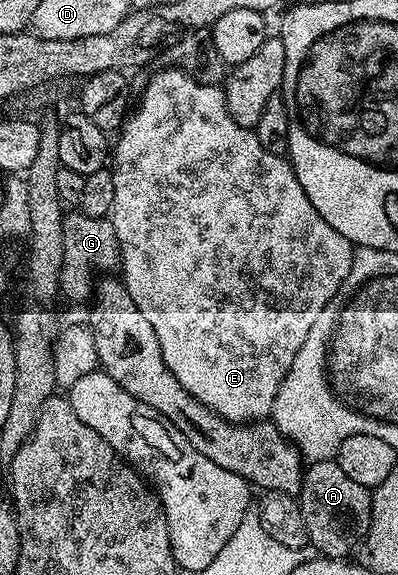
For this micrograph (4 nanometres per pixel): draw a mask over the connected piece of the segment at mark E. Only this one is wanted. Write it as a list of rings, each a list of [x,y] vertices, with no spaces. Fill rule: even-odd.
[[[164,69],[161,75],[156,75],[149,81],[148,88],[140,99],[140,108],[135,111],[136,108],[125,118],[124,126],[118,132],[120,140],[117,143],[115,140],[114,143],[116,167],[111,168],[114,177],[114,205],[110,218],[120,246],[124,287],[142,317],[150,321],[150,329],[154,329],[154,337],[158,337],[164,363],[170,373],[174,373],[182,389],[186,389],[186,393],[193,395],[199,403],[230,423],[263,420],[271,416],[274,397],[290,365],[294,365],[294,357],[298,357],[298,349],[302,349],[302,341],[306,341],[318,313],[322,313],[328,302],[336,298],[338,285],[342,285],[343,278],[352,268],[353,244],[342,237],[338,229],[330,229],[330,225],[322,221],[318,209],[310,205],[310,197],[306,197],[291,162],[283,155],[262,149],[262,141],[258,141],[253,128],[234,122],[219,86],[211,87],[200,83],[183,71]]]

